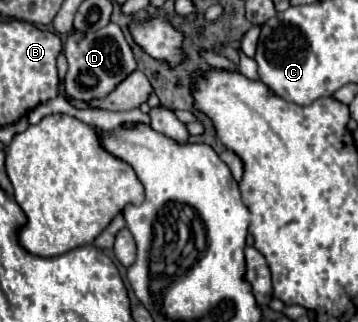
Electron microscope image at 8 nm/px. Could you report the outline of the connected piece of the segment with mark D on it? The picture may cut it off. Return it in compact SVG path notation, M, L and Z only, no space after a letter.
M114 22L96 32L72 32L64 44L64 54L68 58L68 72L64 78L66 92L76 100L104 98L116 88L116 84L120 84L130 72L136 70L134 54L120 26Z

